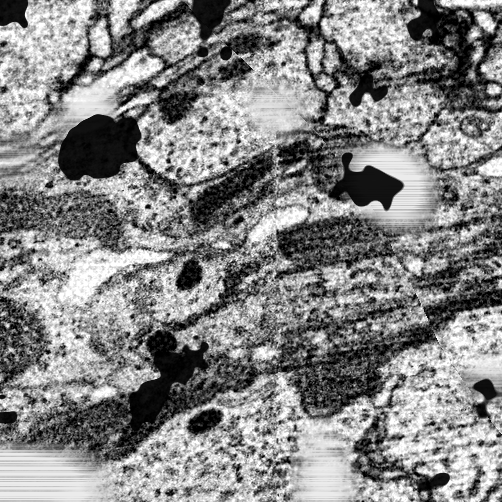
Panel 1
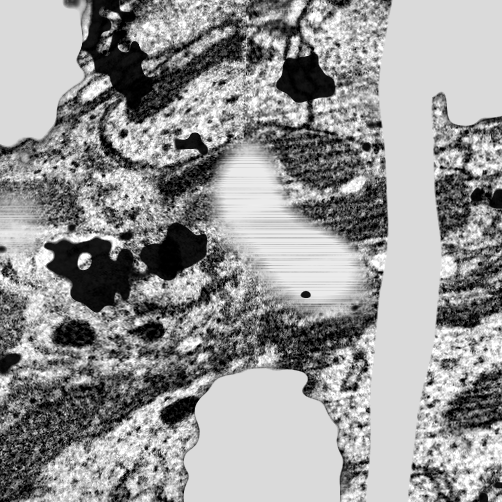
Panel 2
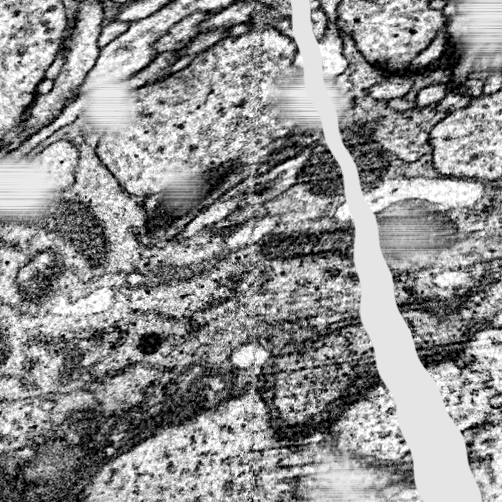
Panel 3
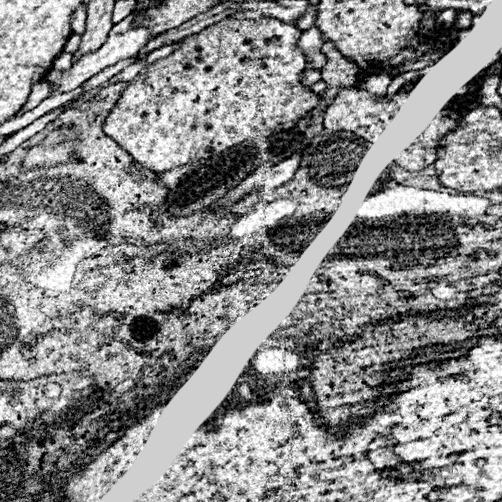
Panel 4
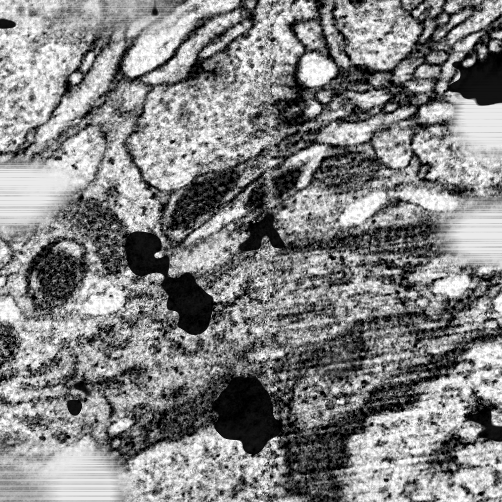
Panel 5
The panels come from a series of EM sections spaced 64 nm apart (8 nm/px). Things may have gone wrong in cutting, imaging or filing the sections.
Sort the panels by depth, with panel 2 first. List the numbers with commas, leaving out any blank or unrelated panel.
2, 1, 4, 3, 5

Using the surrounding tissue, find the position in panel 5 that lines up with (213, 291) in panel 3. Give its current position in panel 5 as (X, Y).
(223, 287)

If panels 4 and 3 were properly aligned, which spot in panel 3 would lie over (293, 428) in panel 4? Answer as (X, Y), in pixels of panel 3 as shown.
(255, 416)

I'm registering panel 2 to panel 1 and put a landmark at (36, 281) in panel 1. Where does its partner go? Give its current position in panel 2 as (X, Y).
(3, 270)

